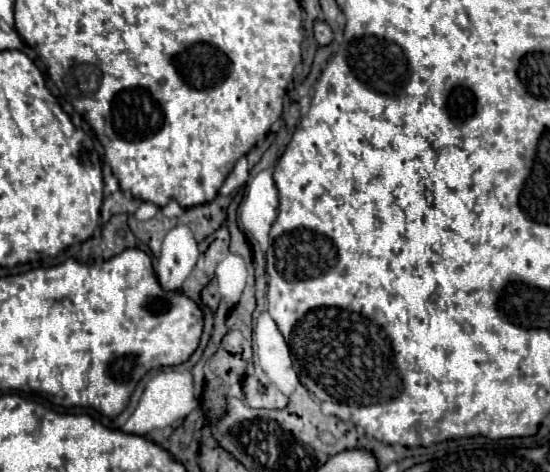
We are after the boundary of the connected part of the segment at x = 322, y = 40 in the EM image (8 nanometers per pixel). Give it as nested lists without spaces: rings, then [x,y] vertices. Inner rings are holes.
[[[315,20],[313,30],[315,30],[315,40],[317,40],[319,46],[327,46],[327,44],[331,42],[333,32],[331,32],[331,28],[329,28],[327,22],[323,22],[323,20]]]

